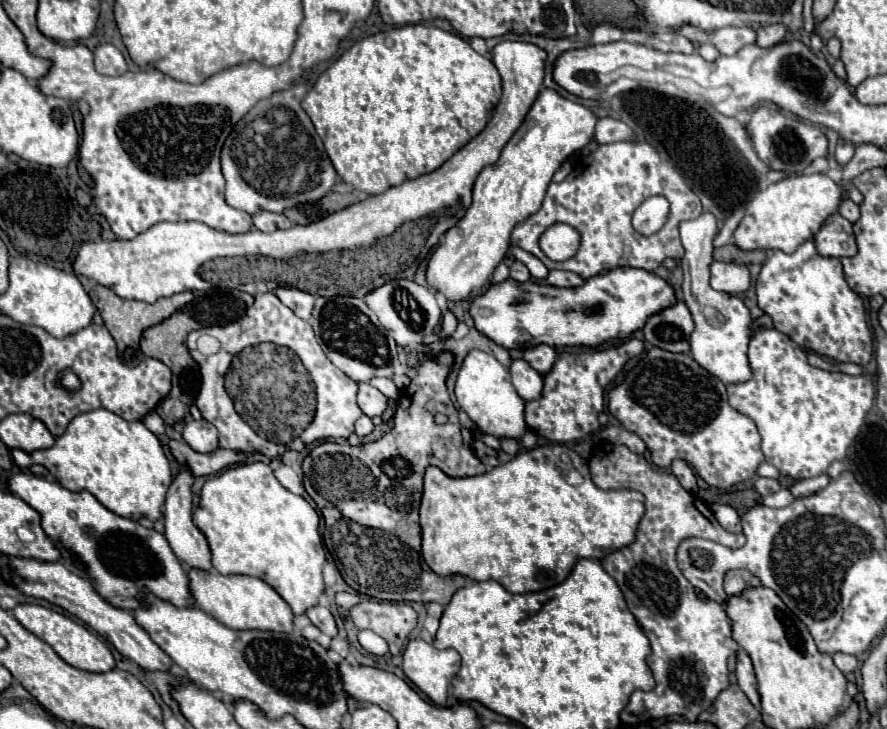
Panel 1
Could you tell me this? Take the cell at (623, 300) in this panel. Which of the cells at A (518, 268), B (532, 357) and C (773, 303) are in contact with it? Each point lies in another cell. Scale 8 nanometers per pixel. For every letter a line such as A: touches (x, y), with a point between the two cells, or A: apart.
A: touches (518, 280)
B: touches (539, 344)
C: apart

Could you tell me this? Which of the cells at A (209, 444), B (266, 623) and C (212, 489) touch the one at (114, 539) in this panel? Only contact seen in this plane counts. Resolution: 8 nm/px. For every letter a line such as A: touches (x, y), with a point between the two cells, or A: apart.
A: apart
B: touches (188, 588)
C: apart

